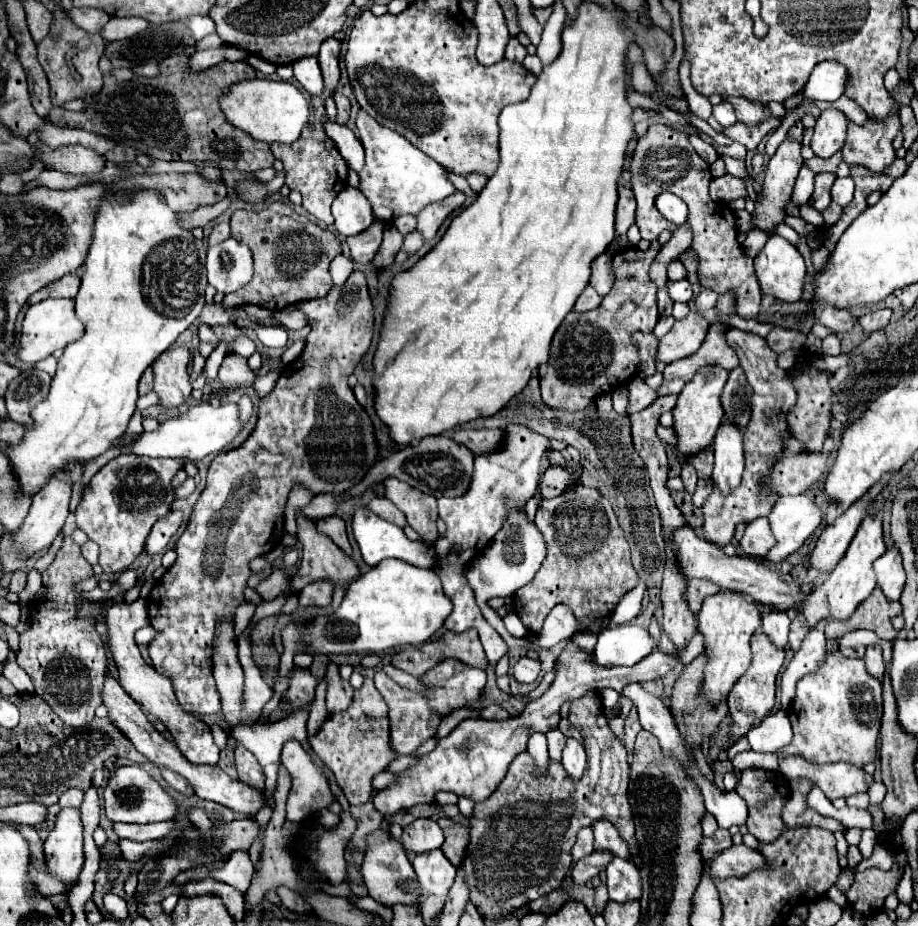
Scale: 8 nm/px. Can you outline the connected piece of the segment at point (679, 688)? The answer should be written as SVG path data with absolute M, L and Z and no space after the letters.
M701 654L691 664L687 664L683 668L681 676L677 678L677 682L673 686L673 696L671 696L671 702L669 702L669 710L671 710L685 744L687 744L687 750L692 756L694 756L697 749L700 749L703 740L709 738L713 734L713 730L719 726L719 722L727 716L727 702L725 700L717 706L711 706L709 702L705 704L705 700L699 696L699 686L701 686L701 680L703 680L705 664L707 664L707 658Z

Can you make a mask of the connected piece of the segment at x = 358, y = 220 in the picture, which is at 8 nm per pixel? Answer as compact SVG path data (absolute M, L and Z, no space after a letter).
M347 186L333 200L331 212L334 226L341 236L355 236L363 232L375 220L369 200L363 196L359 188Z

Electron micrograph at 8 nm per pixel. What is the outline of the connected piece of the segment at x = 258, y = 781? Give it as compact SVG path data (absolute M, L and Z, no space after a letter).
M237 744L237 748L235 748L235 764L237 764L241 782L245 782L257 790L265 790L265 774L261 770L257 758L241 744Z

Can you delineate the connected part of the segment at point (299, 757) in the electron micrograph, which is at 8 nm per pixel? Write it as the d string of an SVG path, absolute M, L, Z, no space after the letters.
M287 740L283 744L281 760L283 760L285 768L289 770L289 774L293 778L293 786L291 786L291 792L289 792L289 798L287 798L287 814L285 814L287 822L297 822L299 824L305 818L309 818L311 814L315 814L323 808L329 808L337 800L337 796L329 788L329 780L323 774L323 768L313 762L313 758L303 750L299 740Z

